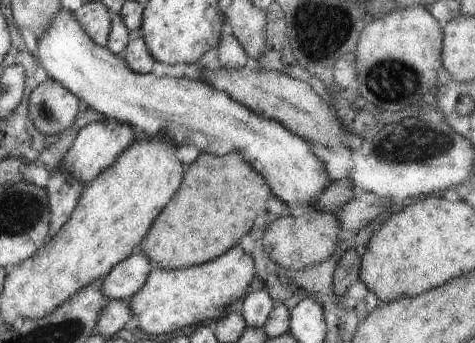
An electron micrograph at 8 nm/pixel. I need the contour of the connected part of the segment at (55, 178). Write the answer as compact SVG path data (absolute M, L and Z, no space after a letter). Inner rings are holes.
M94 121L86 127L79 129L76 136L71 138L67 151L52 172L46 185L43 187L48 203L48 235L52 237L61 225L68 219L74 209L74 205L80 197L80 192L85 183L88 183L106 167L112 165L112 161L128 147L133 144L139 136L127 123L114 121Z

